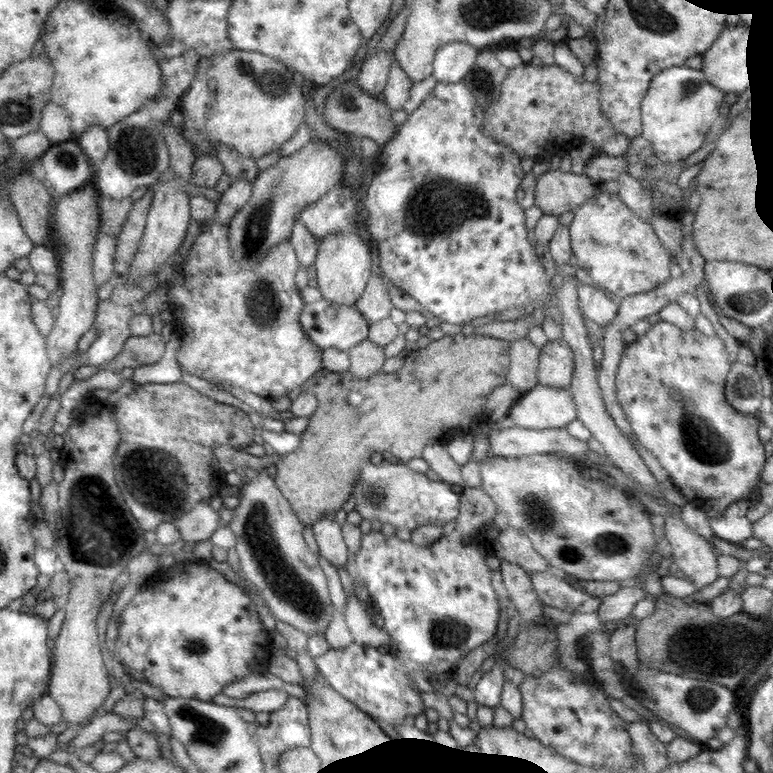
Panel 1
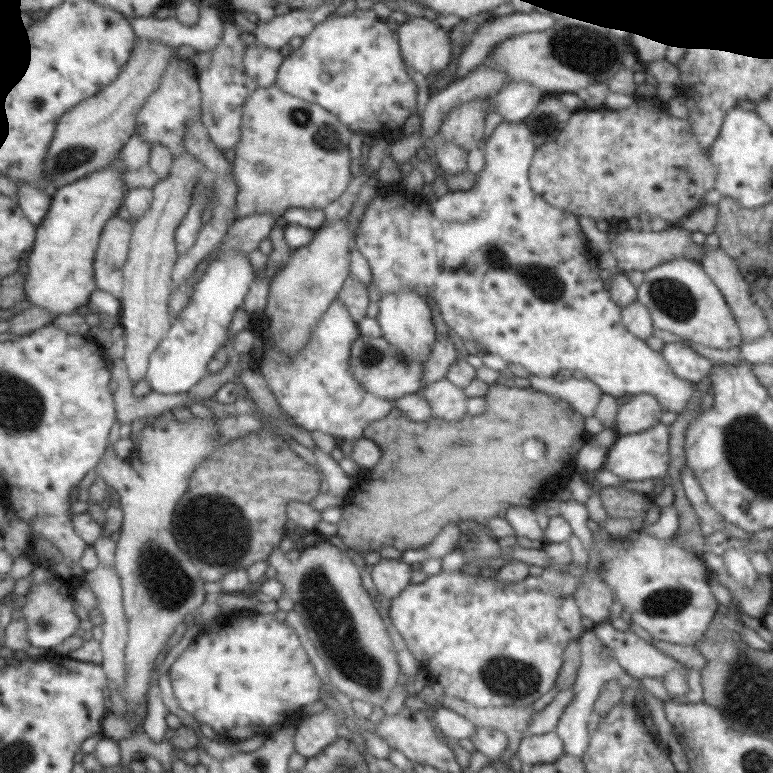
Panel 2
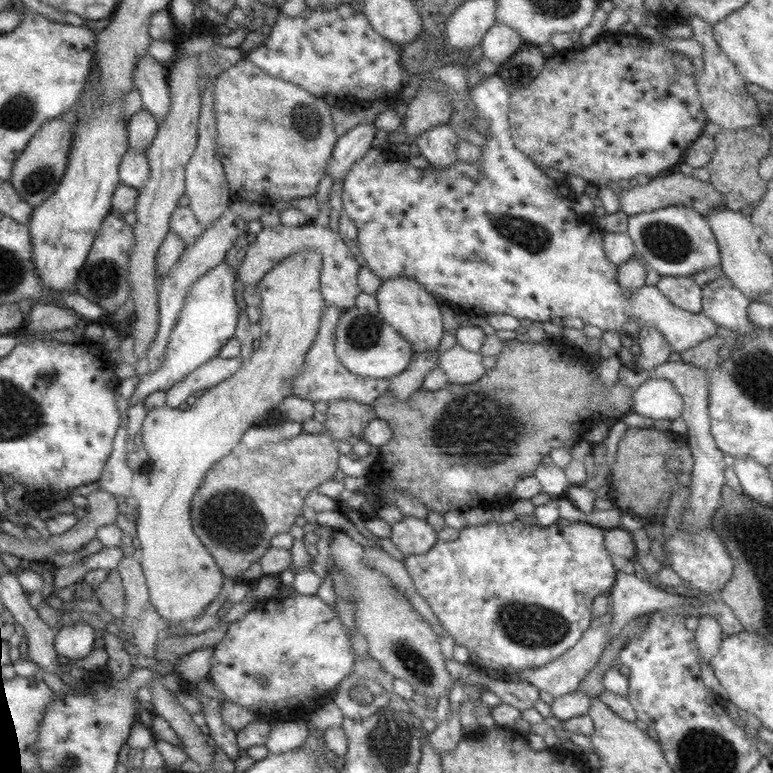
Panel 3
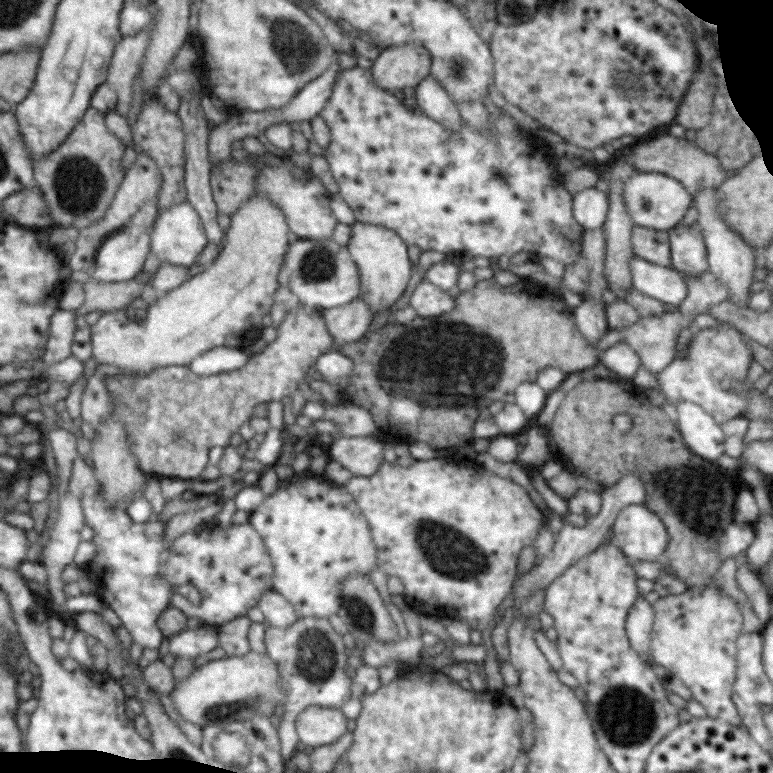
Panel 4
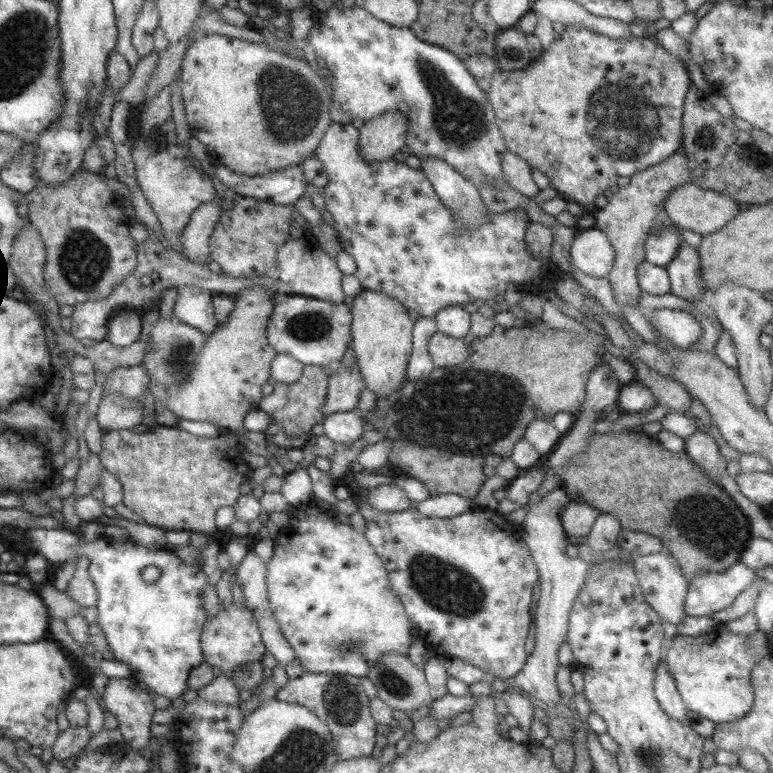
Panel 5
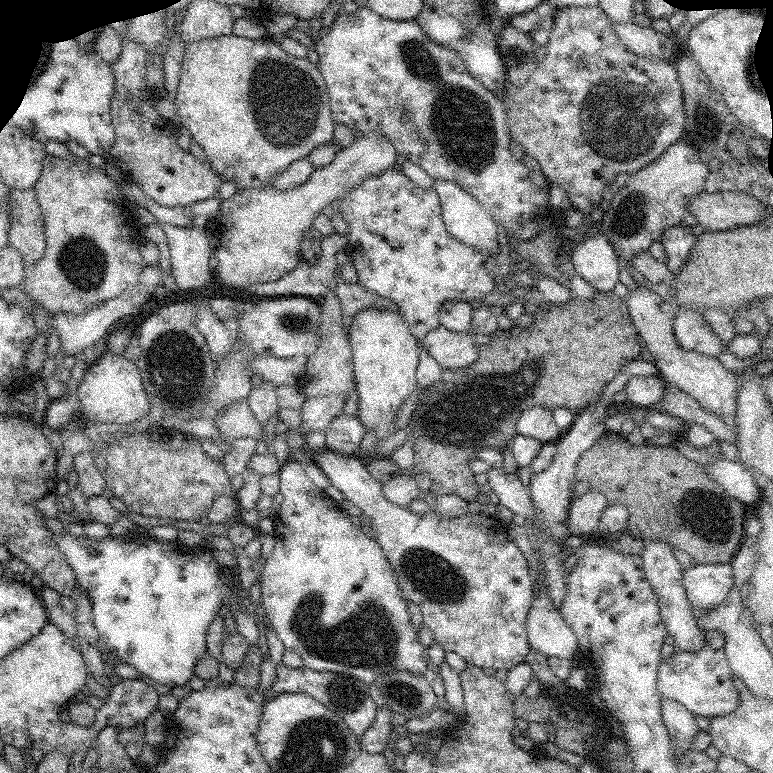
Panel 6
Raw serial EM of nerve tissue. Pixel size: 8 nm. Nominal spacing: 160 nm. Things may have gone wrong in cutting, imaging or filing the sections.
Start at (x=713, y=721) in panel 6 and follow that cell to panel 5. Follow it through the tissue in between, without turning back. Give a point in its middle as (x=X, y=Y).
(x=772, y=716)

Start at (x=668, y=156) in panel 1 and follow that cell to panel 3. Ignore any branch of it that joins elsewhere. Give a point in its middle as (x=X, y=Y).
(x=724, y=97)

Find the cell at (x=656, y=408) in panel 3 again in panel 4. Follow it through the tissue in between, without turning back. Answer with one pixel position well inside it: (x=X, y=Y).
(x=619, y=359)

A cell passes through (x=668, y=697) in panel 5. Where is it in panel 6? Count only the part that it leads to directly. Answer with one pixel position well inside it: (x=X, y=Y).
(x=680, y=724)

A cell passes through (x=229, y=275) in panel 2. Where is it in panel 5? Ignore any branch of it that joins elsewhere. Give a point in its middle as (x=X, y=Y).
(x=193, y=307)

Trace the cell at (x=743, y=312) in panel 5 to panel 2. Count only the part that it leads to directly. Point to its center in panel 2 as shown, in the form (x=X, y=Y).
(x=751, y=322)

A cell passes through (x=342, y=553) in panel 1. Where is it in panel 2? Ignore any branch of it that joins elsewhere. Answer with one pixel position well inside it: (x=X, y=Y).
(x=391, y=577)

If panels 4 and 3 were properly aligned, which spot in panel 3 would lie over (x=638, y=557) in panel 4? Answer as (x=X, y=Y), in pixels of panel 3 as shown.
(x=702, y=596)

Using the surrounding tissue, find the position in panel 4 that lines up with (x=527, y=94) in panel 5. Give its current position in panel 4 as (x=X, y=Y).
(x=533, y=47)

